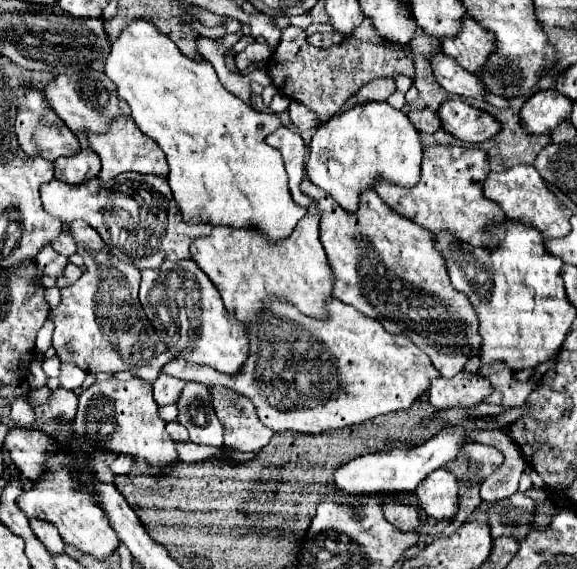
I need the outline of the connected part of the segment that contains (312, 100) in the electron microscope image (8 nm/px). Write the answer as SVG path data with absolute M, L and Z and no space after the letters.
M363 20L361 26L355 30L353 38L343 40L343 44L335 48L315 48L307 42L307 32L297 26L289 26L281 34L281 42L275 48L271 60L267 62L267 74L271 74L275 86L281 94L289 96L291 100L297 100L305 104L309 110L313 110L317 116L333 116L343 110L343 104L367 82L393 74L409 74L411 78L415 74L413 68L413 56L411 60L403 54L391 52L381 46L379 38L369 38L363 32L375 32L371 28L371 20Z

